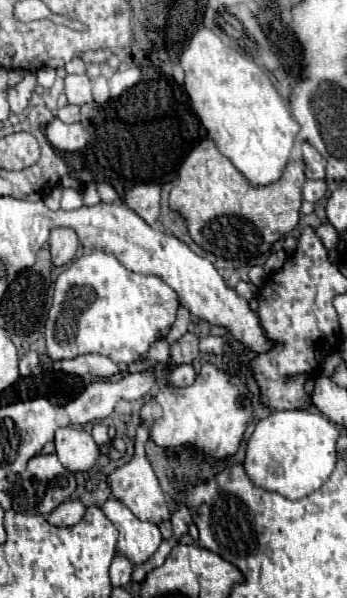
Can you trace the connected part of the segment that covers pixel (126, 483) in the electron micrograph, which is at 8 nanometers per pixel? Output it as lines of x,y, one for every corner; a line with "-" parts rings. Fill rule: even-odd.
140,424
138,430
136,430
136,442
134,442
136,452
134,452
134,458
128,464
116,468
108,476
108,484
110,484
112,494
120,502
124,502
140,520
146,520
146,522
152,522
152,524
160,524
164,520
170,520
172,514
170,514
168,504
164,500
164,492
162,492
162,488
158,484
158,478
156,478
156,474
154,474
154,470
152,470
152,466
150,466
150,462
146,458
146,452
144,452
144,444
146,444
148,436
150,436
150,426
148,424

